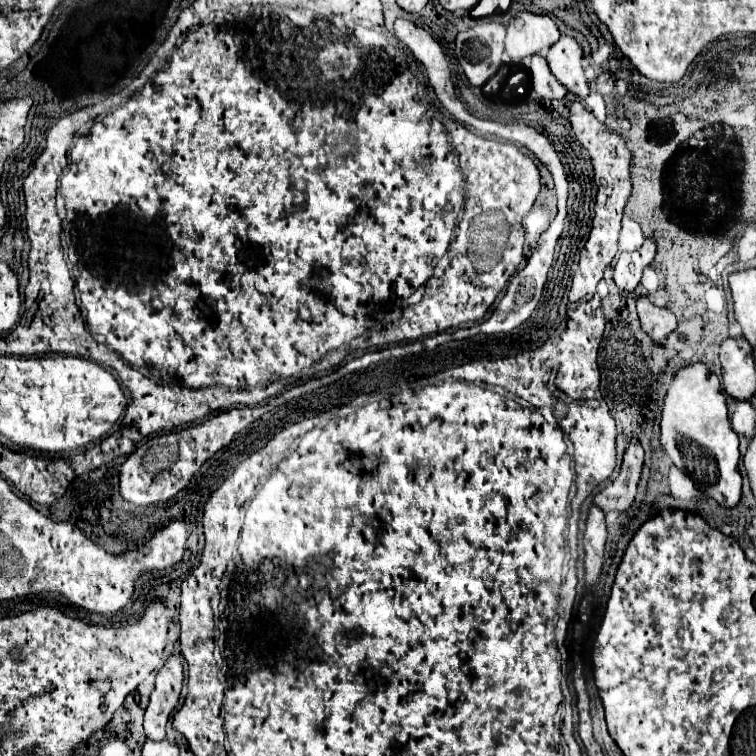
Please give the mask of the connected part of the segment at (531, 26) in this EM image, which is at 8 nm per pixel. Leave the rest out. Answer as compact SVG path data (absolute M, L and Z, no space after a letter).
M520 12L508 24L506 52L512 62L520 62L532 54L546 54L550 46L560 38L560 30L548 16L532 12Z

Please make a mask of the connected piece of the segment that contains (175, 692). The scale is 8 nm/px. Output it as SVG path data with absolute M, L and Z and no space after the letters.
M172 656L156 676L156 690L150 694L150 702L144 714L144 732L148 740L158 742L166 738L166 724L180 700L182 680L182 660Z

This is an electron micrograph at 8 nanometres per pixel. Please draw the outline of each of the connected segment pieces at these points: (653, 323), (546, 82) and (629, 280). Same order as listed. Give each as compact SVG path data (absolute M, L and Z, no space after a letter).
M646 296L638 298L638 316L640 316L640 324L642 330L658 344L658 346L666 346L666 338L670 332L676 330L678 320L676 316L666 310L666 308L658 308L652 302L648 302Z
M532 56L530 72L532 72L532 88L540 98L562 100L568 94L568 90L562 84L558 84L558 80L554 80L548 62L542 56Z
M646 238L644 246L636 252L622 252L618 256L618 262L614 266L614 282L618 288L626 292L634 292L640 284L642 270L652 264L656 254L656 244L654 240Z

